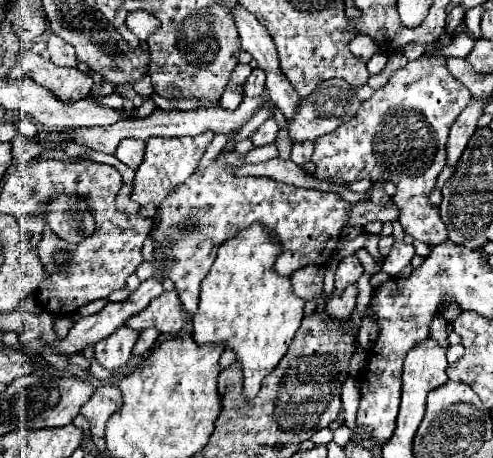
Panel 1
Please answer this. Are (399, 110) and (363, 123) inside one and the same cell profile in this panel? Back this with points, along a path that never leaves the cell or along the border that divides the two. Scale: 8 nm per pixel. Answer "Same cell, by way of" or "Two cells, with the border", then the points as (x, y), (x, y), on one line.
Same cell, by way of (386, 102)

